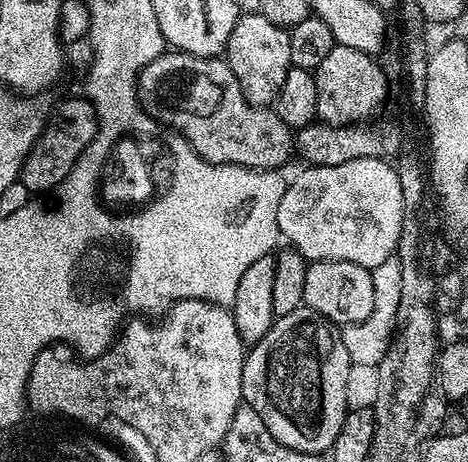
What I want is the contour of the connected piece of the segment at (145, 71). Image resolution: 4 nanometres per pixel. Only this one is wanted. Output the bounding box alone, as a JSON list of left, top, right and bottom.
[138,52,295,170]

